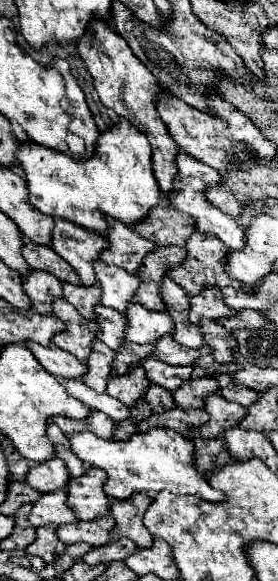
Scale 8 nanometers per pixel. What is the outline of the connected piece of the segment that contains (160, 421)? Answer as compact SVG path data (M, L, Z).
M168 409L162 413L154 413L148 419L140 421L138 429L140 431L148 431L150 427L170 427L178 433L182 433L184 437L192 437L192 433L188 431L188 427L198 427L204 425L208 421L208 413L204 409Z

